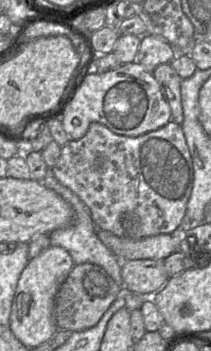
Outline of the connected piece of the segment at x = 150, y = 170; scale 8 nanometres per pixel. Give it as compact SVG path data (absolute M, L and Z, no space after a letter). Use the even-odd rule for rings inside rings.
M171 120L163 127L137 137L115 134L93 122L82 138L69 140L61 147L52 173L87 206L97 229L135 240L175 232L186 214L194 182L192 157L182 127Z

